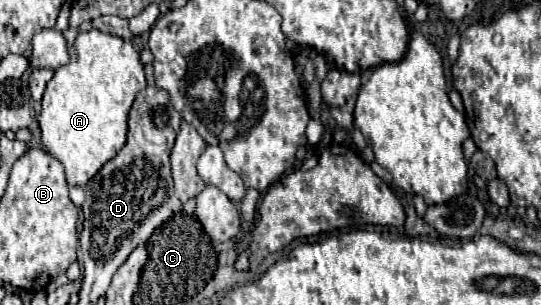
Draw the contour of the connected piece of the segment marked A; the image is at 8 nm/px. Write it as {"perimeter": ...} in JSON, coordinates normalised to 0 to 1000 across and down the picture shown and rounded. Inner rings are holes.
{"perimeter":[[[183,98],[142,118],[131,157],[131,203],[105,223],[83,289],[72,380],[76,466],[120,544],[128,610],[157,610],[227,485],[242,341],[268,282],[264,210],[242,138]]]}

